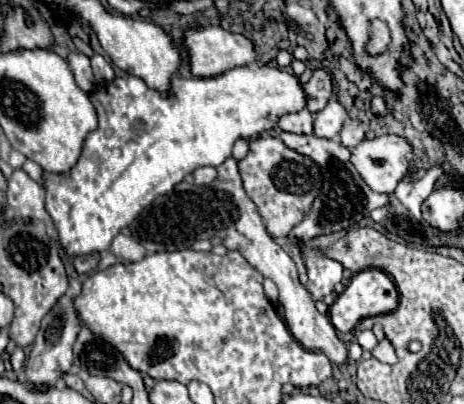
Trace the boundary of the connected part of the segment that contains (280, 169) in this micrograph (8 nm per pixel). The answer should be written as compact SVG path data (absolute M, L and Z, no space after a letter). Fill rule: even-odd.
M258 136L250 140L250 150L244 160L240 160L240 174L244 180L244 188L252 202L256 204L270 236L288 236L290 230L304 220L310 204L314 204L320 186L322 174L320 168L308 156L298 154L288 148L280 138L274 136Z

